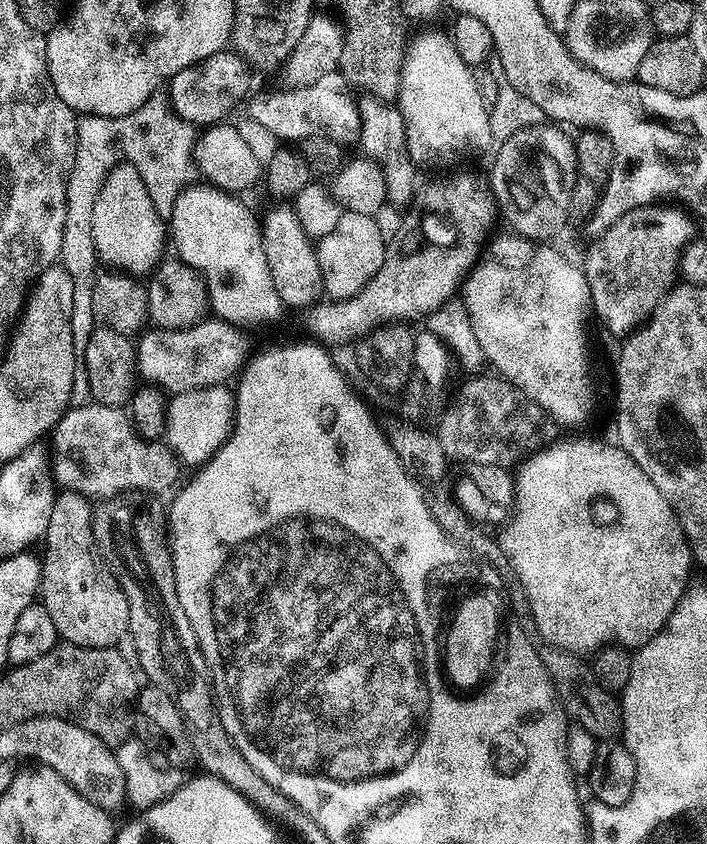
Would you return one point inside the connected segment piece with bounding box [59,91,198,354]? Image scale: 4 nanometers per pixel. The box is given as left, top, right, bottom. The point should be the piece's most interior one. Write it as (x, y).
(159, 142)

